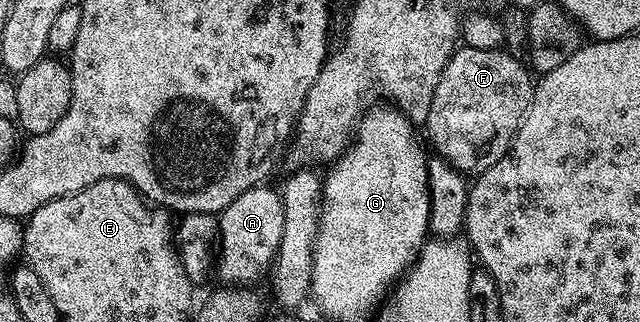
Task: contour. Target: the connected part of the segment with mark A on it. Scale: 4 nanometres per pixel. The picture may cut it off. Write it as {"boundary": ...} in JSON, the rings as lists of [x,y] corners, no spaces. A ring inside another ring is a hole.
{"boundary":[[[258,186],[239,194],[231,206],[219,213],[219,251],[215,256],[215,276],[225,286],[249,286],[252,280],[270,271],[283,238],[283,202],[276,187]]]}

